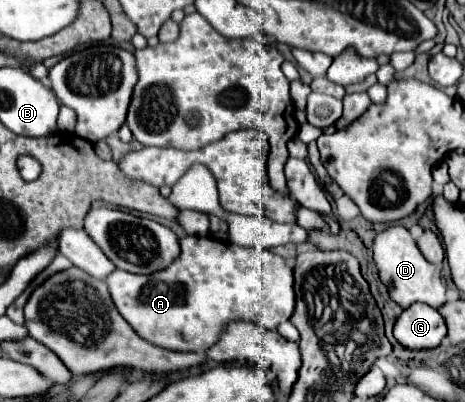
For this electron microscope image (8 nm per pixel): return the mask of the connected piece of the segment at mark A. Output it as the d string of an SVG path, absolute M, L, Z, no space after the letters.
M187 236L181 240L181 256L169 266L169 270L161 270L159 274L151 274L151 276L137 276L137 274L131 274L131 272L125 272L125 270L113 270L109 276L107 276L107 284L109 284L109 292L111 292L111 298L117 306L117 310L121 312L121 316L133 326L133 330L141 336L141 338L147 338L149 342L153 344L159 344L163 348L169 348L169 350L191 350L191 352L205 352L207 348L211 348L225 324L233 322L233 320L253 320L257 324L261 324L263 328L267 330L275 330L277 324L285 322L291 318L293 314L293 308L295 308L295 292L293 292L293 268L285 264L285 258L281 258L279 254L273 254L271 250L267 248L243 248L243 246L237 246L233 242L223 242L223 240L215 240L215 238L203 238L203 236Z

